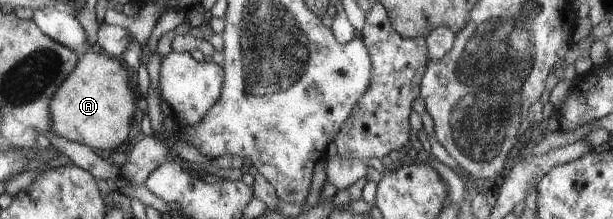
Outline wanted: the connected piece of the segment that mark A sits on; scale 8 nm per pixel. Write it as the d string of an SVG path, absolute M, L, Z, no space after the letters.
M88 50L78 60L74 72L67 76L54 98L51 99L50 113L54 122L52 131L56 136L63 137L67 141L90 146L96 152L105 155L114 152L119 144L125 142L129 132L132 132L131 120L133 120L133 112L135 112L135 96L129 90L127 76L129 74L127 74L125 66L121 62L117 62L117 58Z

